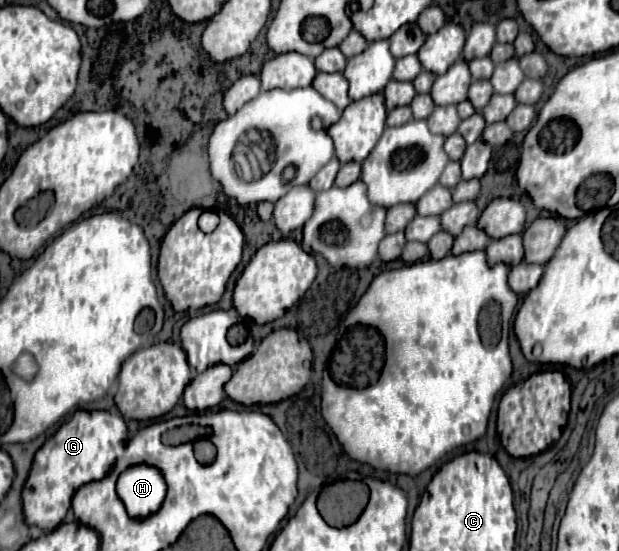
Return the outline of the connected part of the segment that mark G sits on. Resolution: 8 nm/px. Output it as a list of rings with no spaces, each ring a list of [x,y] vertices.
[[[94,410],[94,412],[76,412],[66,424],[58,428],[58,432],[36,452],[34,466],[30,470],[28,482],[22,492],[24,516],[30,526],[38,526],[42,530],[54,530],[62,524],[66,512],[70,510],[70,502],[74,492],[82,484],[90,482],[106,482],[102,480],[116,458],[124,452],[128,440],[128,428],[120,414]]]

